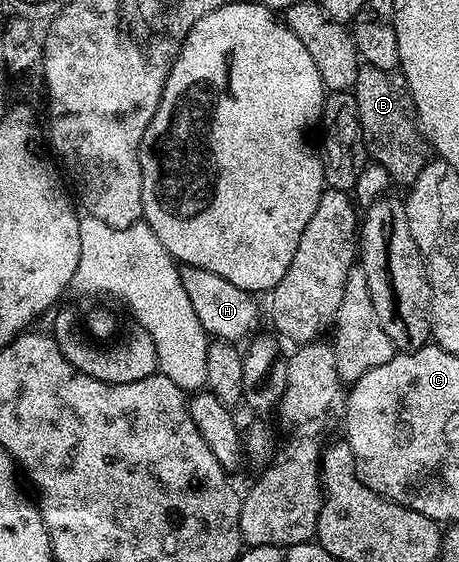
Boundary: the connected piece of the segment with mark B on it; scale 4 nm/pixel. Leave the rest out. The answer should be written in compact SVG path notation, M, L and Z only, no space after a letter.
M367 65L360 68L353 92L370 160L380 165L394 184L396 181L402 187L411 186L428 163L429 142L419 128L411 104L411 93L407 90L407 81L402 72L381 71Z

